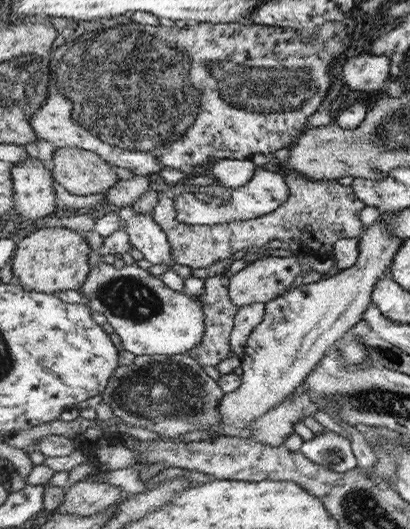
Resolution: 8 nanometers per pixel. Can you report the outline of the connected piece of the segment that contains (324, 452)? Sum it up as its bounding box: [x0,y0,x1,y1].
[300,430,358,473]

